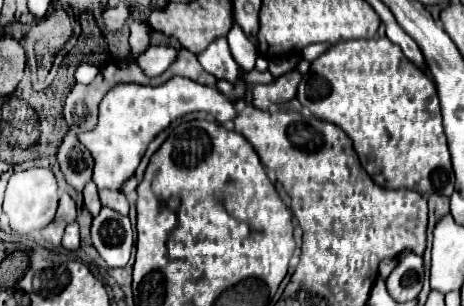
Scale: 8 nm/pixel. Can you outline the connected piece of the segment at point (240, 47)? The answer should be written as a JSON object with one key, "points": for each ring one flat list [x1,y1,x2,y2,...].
{"points":[[234,19,234,27,228,31,228,45,230,51,234,55,234,59,238,61,242,71,252,71,254,63,256,63,256,45,246,37,246,33,242,31,242,27,238,25,238,21]]}

